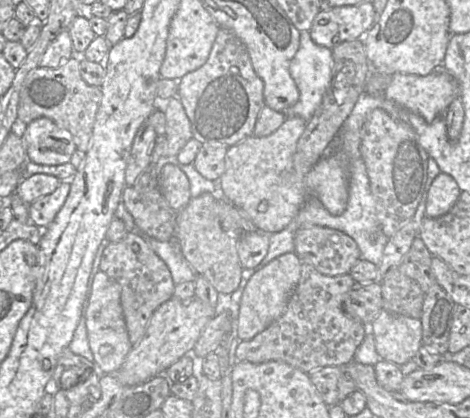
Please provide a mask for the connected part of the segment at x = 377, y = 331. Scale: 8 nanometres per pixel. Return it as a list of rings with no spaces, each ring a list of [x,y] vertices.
[[[382,310],[368,326],[382,360],[401,366],[410,361],[422,346],[420,319],[394,315]]]

